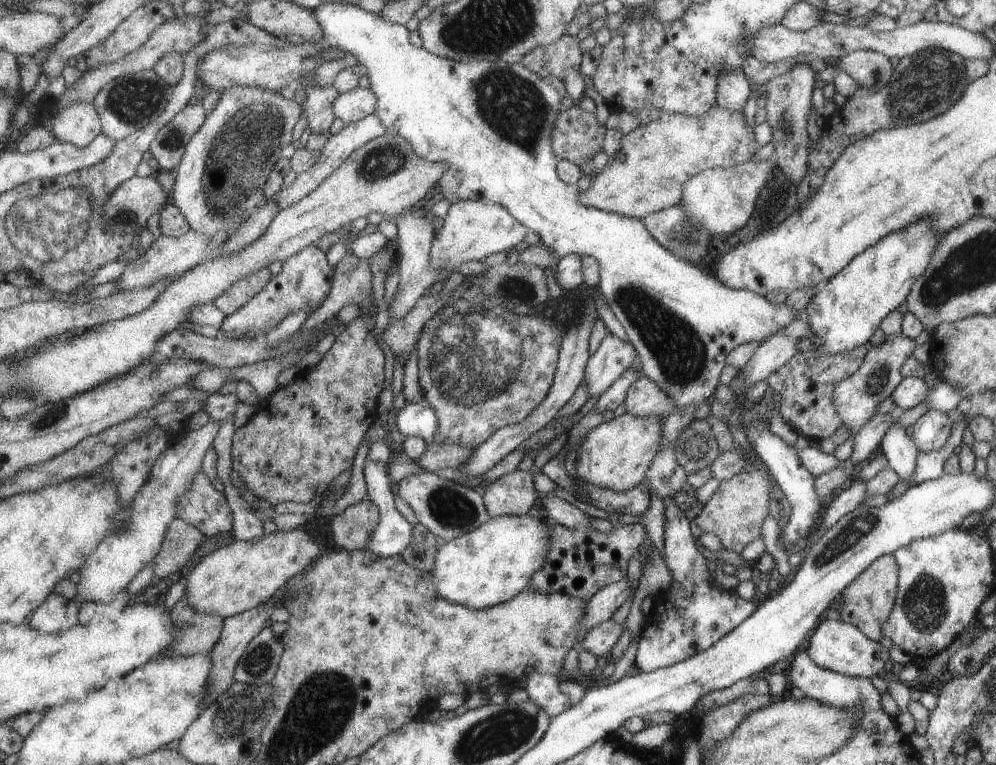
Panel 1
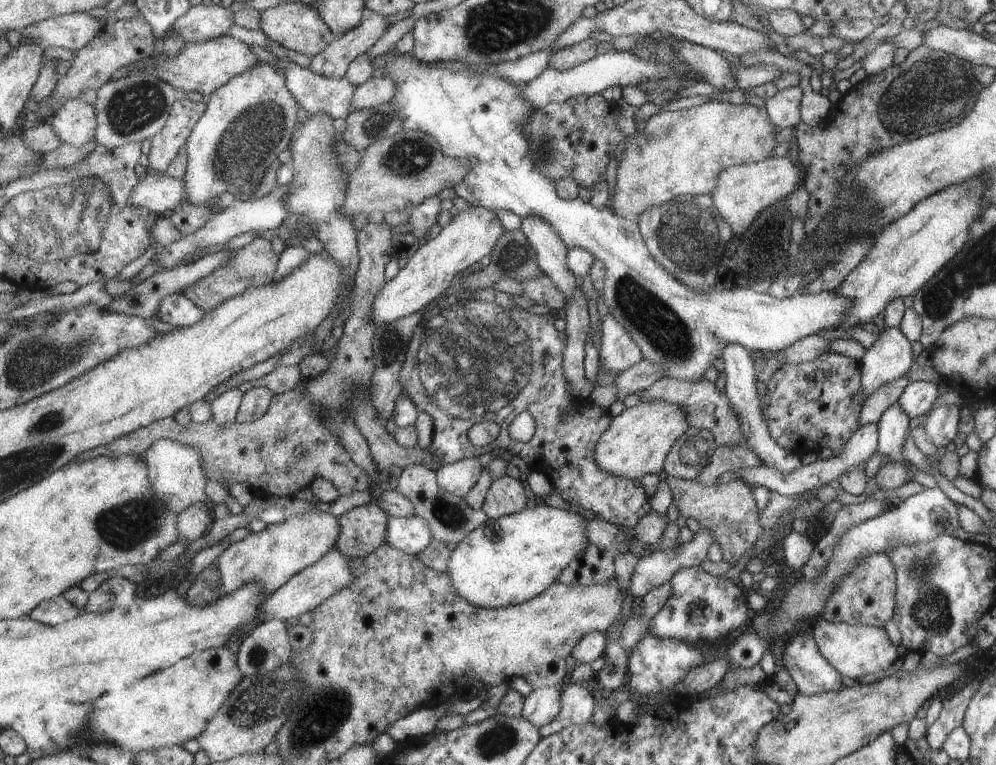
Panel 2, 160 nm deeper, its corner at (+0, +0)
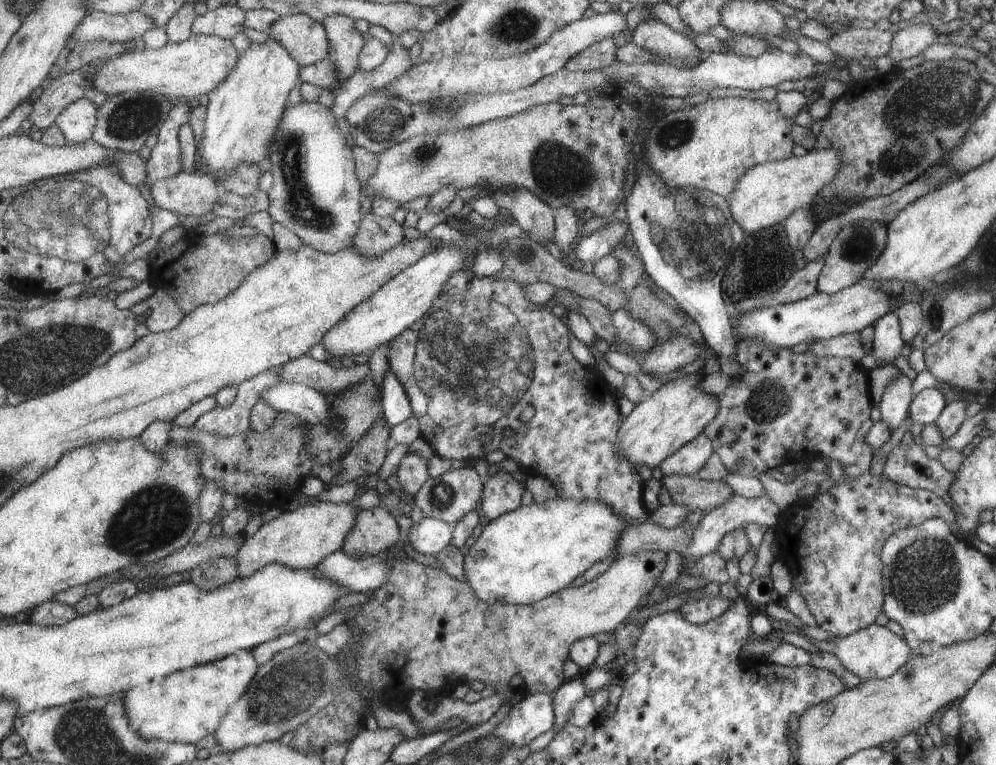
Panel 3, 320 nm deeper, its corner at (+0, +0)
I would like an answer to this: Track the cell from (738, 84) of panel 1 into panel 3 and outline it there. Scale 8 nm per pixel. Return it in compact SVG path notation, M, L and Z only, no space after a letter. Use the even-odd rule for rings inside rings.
M657 19L640 21L630 34L630 42L662 60L701 61L706 55L687 36L671 30Z

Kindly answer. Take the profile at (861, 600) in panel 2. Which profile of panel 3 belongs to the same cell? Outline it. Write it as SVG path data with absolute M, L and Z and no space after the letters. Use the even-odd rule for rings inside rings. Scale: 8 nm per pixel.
M867 471L853 478L841 475L829 490L817 494L814 499L799 498L780 513L773 530L775 541L781 549L778 556L785 562L791 576L790 588L797 588L819 629L829 636L847 636L870 626L881 612L881 604L885 603L881 551L886 541L899 528L917 526L931 518L945 521L958 540L968 541L955 522L954 512L937 494L895 484L883 474L873 476Z

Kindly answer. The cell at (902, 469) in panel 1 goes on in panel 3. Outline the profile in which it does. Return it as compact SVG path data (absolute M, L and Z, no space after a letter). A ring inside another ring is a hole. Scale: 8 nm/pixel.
M899 374L885 386L881 394L880 421L885 424L885 428L889 428L889 434L894 432L907 418L912 400L911 385L912 383L905 374Z

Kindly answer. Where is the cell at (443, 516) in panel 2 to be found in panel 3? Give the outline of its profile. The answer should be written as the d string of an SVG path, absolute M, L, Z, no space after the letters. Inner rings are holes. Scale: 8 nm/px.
M406 452L399 460L395 478L399 483L403 493L412 497L417 494L417 490L427 480L427 459L417 456L417 454Z

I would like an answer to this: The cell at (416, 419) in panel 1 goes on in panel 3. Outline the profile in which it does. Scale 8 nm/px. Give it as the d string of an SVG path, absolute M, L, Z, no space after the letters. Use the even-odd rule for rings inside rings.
M390 371L385 372L385 376L383 376L383 386L381 386L379 396L382 406L382 419L389 424L390 428L411 416L411 406L404 387Z

